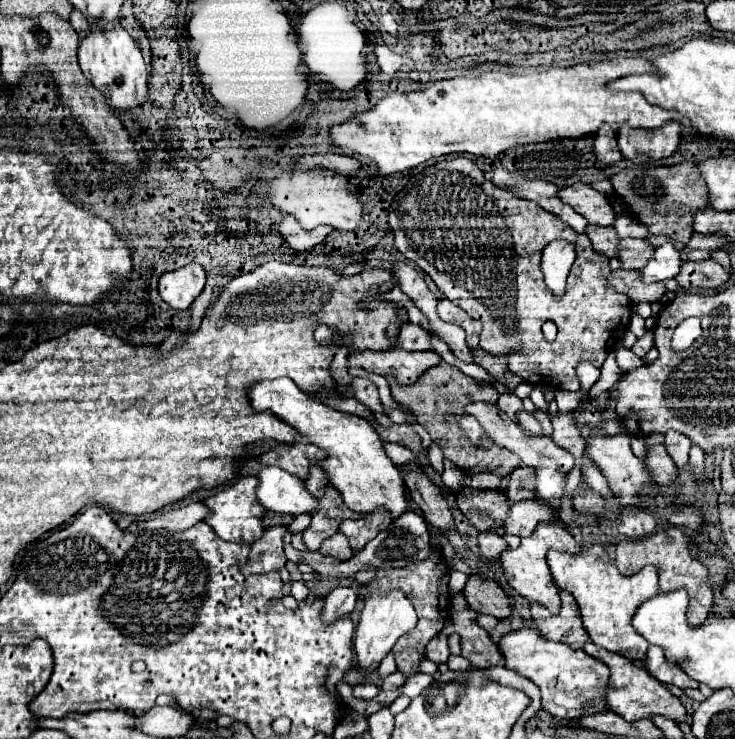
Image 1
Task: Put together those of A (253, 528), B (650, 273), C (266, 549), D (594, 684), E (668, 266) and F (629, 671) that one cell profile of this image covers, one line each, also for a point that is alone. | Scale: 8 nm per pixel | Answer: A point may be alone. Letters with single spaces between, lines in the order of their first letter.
A
B E
C
D
F

